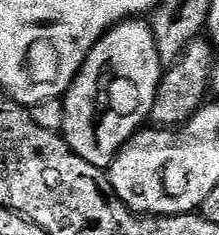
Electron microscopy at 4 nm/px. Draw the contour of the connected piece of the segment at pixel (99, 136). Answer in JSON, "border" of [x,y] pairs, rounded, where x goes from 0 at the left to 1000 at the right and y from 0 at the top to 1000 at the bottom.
{"border":[[[580,85],[484,132],[356,294],[279,438],[283,583],[324,638],[425,706],[498,711],[539,638],[653,549],[648,515],[699,489],[749,285],[712,221],[699,123],[648,94]]]}

